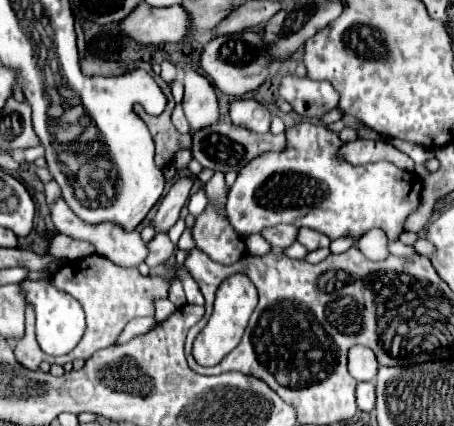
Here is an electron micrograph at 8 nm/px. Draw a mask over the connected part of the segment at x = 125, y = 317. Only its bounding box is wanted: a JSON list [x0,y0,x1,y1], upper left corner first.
[52,254,170,360]

